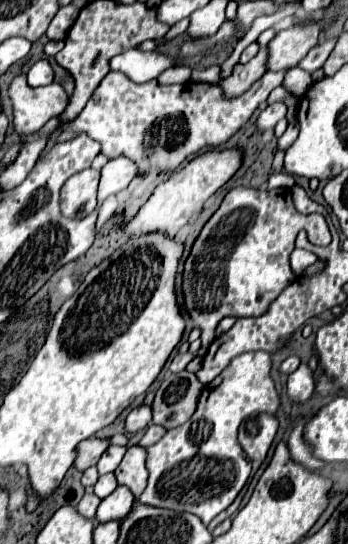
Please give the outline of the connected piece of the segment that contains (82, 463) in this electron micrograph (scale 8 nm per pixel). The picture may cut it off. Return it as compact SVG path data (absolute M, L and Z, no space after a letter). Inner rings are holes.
M87 438L77 446L77 458L75 468L87 470L89 466L95 466L101 454L109 448L109 438Z

